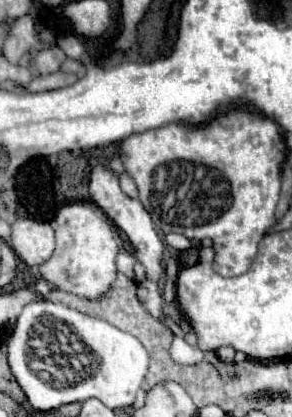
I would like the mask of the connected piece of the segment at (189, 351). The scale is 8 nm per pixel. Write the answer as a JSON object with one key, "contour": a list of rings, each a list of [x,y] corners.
{"contour":[[[175,338],[171,346],[171,358],[177,364],[189,366],[189,364],[199,364],[203,360],[203,352],[197,346],[189,346],[183,338]]]}

